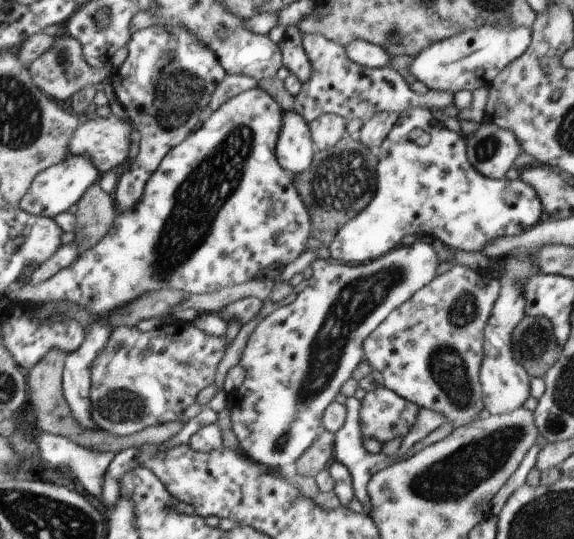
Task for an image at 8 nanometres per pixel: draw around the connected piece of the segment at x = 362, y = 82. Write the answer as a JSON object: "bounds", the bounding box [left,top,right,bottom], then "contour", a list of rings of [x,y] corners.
{"bounds":[294,34,454,123],"contour":[[[303,34],[303,47],[310,59],[312,76],[301,84],[300,94],[295,96],[294,108],[309,123],[326,113],[340,115],[348,122],[360,118],[363,123],[382,111],[404,112],[408,108],[436,108],[444,111],[454,101],[450,92],[428,89],[424,95],[412,91],[402,76],[402,72],[390,67],[372,68],[356,64],[350,60],[343,46],[328,40],[320,34]]]}

